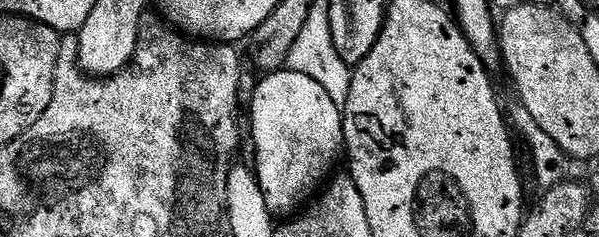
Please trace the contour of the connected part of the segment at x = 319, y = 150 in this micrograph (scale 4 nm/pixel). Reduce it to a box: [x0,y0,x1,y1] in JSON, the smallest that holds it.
[250,68,344,216]

